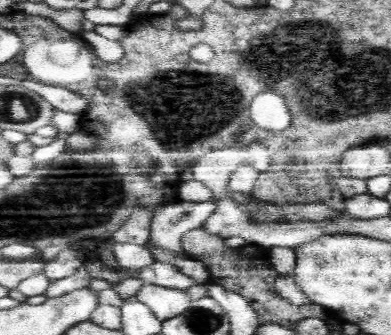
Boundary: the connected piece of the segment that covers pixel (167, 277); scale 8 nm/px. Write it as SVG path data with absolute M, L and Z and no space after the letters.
M161 261L153 262L153 265L144 267L137 273L137 280L141 281L142 285L157 285L168 287L168 289L179 289L187 292L192 287L197 285L206 285L209 281L203 283L199 279L185 275L180 268L171 263L163 263Z

